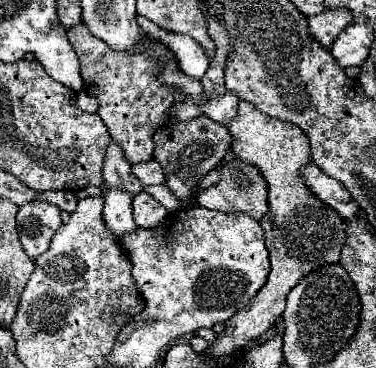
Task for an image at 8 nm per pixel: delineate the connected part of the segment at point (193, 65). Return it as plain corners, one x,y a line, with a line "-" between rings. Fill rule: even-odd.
137,16
137,24
141,26
141,30
145,34
149,34
151,38
163,42
177,56
179,66
187,76
193,76
195,80
201,80
201,76
205,74
205,70
209,66
209,58
205,56
203,48
195,40
191,40
187,36
171,34
163,28
157,28
153,22
149,22
143,16

